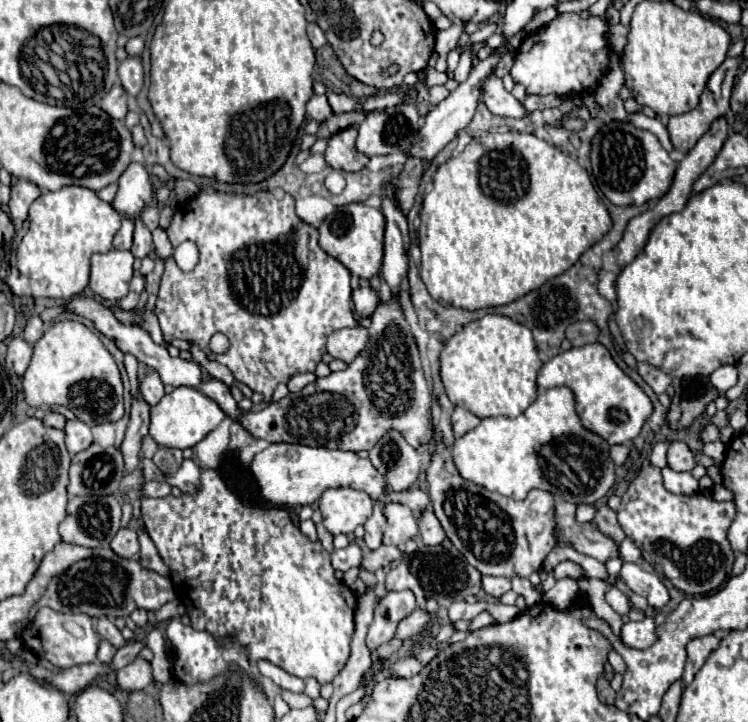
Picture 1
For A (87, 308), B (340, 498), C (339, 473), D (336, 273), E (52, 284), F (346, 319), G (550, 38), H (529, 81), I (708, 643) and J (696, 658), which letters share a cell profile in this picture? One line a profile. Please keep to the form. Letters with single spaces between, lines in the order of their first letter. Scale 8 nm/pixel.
A
B
C
D F
E
G H
I J

